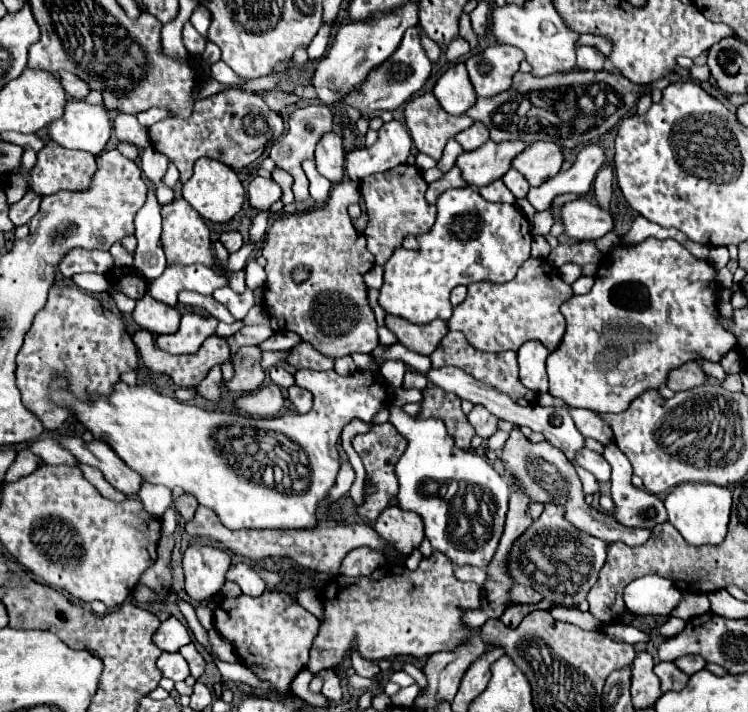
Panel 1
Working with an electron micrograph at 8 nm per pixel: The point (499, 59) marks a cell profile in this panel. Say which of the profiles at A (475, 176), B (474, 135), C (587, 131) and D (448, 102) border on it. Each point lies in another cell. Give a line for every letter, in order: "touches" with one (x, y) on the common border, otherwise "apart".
A: apart
B: apart
C: touches (500, 92)
D: touches (470, 80)

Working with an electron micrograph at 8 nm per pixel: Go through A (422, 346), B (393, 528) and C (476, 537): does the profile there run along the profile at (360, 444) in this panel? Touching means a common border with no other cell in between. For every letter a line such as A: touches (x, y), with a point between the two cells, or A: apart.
A: apart
B: touches (382, 510)
C: touches (399, 457)

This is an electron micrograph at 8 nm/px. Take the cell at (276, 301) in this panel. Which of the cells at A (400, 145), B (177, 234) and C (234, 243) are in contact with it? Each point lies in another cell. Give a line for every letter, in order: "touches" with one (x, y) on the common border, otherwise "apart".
A: touches (354, 180)
B: apart
C: apart

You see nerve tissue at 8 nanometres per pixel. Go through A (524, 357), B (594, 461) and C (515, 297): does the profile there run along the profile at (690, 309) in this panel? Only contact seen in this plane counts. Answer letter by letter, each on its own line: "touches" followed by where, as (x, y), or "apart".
A: touches (546, 373)
B: apart
C: touches (565, 321)

